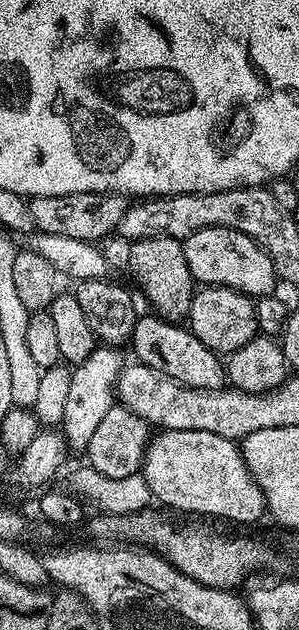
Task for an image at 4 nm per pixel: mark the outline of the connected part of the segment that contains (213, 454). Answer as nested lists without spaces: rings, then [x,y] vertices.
[[[165,430],[151,441],[145,454],[142,475],[149,484],[152,497],[175,510],[203,514],[239,524],[249,524],[264,517],[265,497],[258,482],[250,474],[242,458],[240,447],[232,440],[202,430]]]

